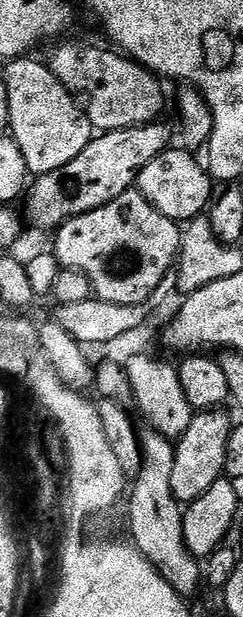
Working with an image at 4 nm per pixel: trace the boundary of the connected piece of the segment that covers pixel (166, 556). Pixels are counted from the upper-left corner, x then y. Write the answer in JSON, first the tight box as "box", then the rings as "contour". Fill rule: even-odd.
{"box":[126,428,202,596],"contour":[[[144,428],[144,431],[141,429],[138,434],[138,441],[140,444],[140,470],[135,474],[133,484],[130,486],[130,493],[126,498],[126,506],[128,502],[128,530],[132,533],[132,538],[130,537],[131,545],[135,546],[136,549],[142,552],[142,556],[146,556],[146,560],[150,560],[150,564],[154,567],[156,571],[160,575],[166,579],[170,585],[176,589],[178,593],[182,596],[189,596],[188,594],[192,594],[196,589],[199,588],[200,582],[202,586],[202,566],[201,563],[195,558],[191,552],[186,548],[186,536],[184,535],[184,510],[182,509],[182,504],[179,500],[174,496],[174,488],[170,488],[170,476],[174,473],[174,456],[176,455],[176,447],[174,445],[173,439],[168,438],[165,434],[160,434],[157,430],[151,428]]]}

